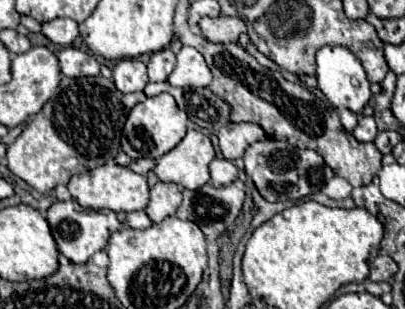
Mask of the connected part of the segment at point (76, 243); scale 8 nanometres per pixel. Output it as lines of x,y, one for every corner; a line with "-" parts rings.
75,200
69,202
55,202
49,210
47,210
47,222
51,226
53,238
57,242
57,248
63,256
67,256
71,262
75,264
85,264
89,256
93,256
95,252
103,250
107,246
107,240
113,232
121,230
121,220
119,214
113,210
89,210
89,208
81,208

